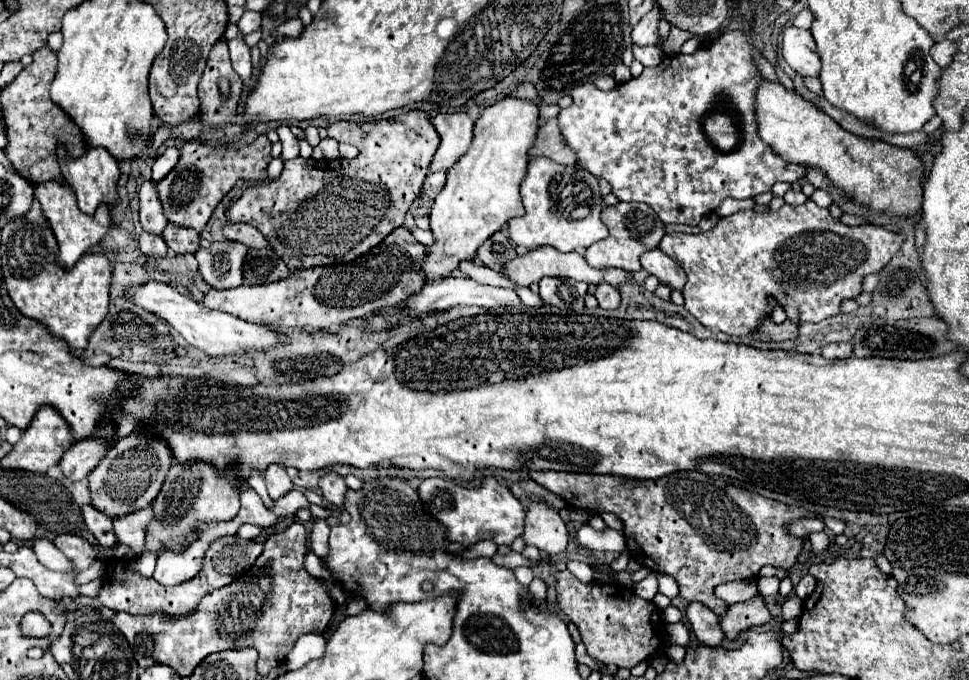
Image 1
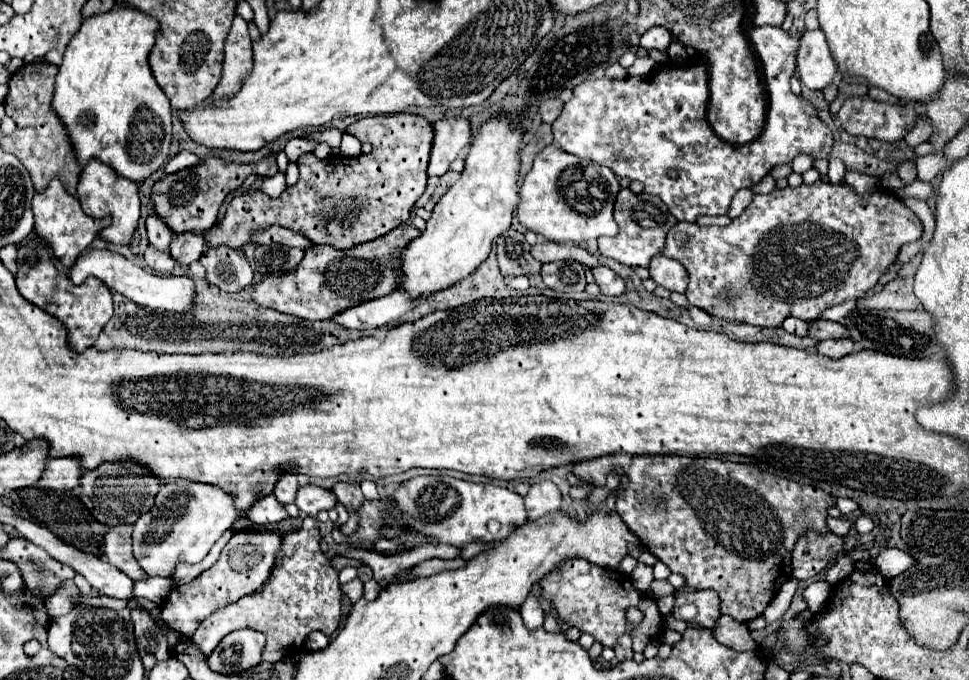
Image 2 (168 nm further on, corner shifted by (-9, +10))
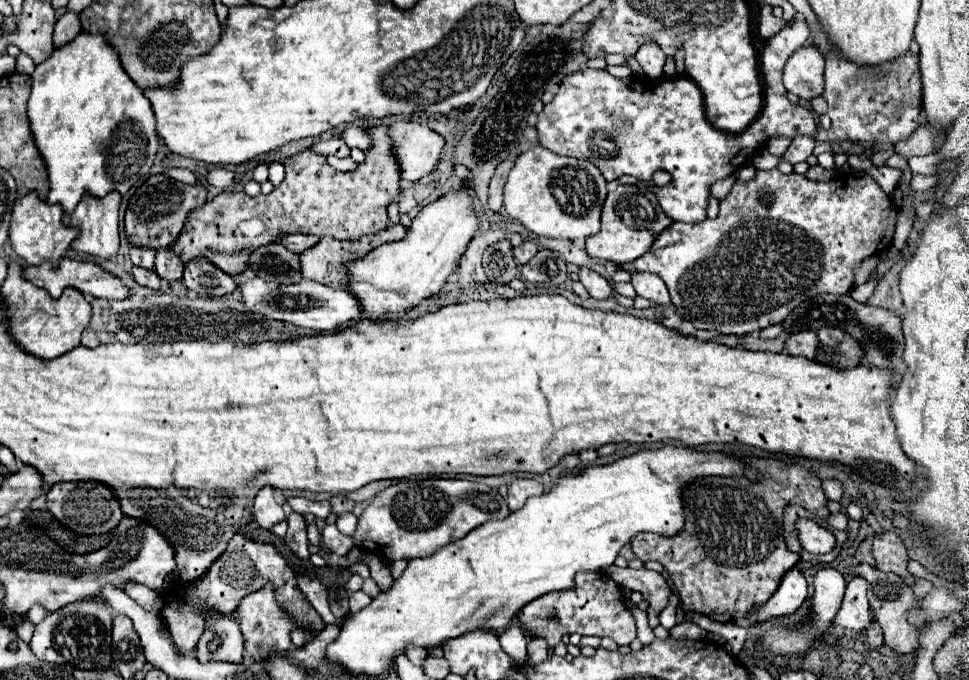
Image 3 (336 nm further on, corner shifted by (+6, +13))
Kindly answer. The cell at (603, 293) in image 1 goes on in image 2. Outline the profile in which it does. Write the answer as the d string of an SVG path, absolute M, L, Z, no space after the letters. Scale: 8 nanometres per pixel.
M595 267L593 269L593 279L599 285L603 295L619 297L625 291L625 281L615 271L611 271L609 267Z

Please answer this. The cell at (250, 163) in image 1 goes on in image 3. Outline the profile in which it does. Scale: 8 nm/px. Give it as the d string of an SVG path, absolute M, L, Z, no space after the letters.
M164 174L150 176L130 198L128 210L126 210L126 236L130 244L134 246L146 246L146 248L166 248L172 246L178 238L178 234L184 228L184 222L188 214L200 206L206 204L208 190L198 180L196 184L184 184L170 180Z

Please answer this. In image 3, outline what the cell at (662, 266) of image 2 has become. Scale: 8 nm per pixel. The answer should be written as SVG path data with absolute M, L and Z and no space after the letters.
M636 272L636 274L632 274L632 286L636 288L638 296L648 298L654 304L668 304L670 302L668 288L658 274Z

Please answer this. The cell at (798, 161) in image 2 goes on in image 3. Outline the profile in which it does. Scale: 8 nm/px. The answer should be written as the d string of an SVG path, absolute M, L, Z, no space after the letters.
M796 136L782 158L784 158L786 162L790 162L790 164L802 162L802 160L806 160L806 158L812 154L814 144L816 144L816 140L810 138L810 136Z

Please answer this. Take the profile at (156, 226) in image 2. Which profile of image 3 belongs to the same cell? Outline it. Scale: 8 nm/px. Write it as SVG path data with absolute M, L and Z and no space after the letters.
M132 246L130 248L130 258L136 266L144 266L144 268L152 268L154 266L154 250L152 248L140 248L140 246Z

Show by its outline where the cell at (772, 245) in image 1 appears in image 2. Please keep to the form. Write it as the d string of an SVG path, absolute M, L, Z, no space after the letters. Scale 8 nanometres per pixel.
M819 179L819 181L811 183L811 185L803 183L799 187L785 187L785 189L775 187L767 195L753 195L749 207L741 213L741 217L733 219L731 225L727 225L727 227L717 227L717 225L699 227L697 223L677 223L667 235L667 243L665 243L663 253L669 259L681 261L683 267L687 269L689 287L687 287L685 295L687 295L691 305L707 311L713 317L725 319L725 321L737 321L737 323L747 323L747 325L755 325L755 327L763 327L763 329L773 329L773 327L779 327L785 317L797 317L797 319L803 319L803 321L815 321L825 309L829 309L833 305L839 305L839 303L843 303L847 299L861 299L865 295L865 291L869 291L869 289L873 289L877 285L879 277L891 267L891 263L895 263L901 245L917 241L921 237L921 233L923 233L923 227L921 227L919 217L911 209L907 209L901 203L901 199L897 199L893 193L875 189L873 193L859 195L845 183L831 185L831 183L825 183L825 181Z

